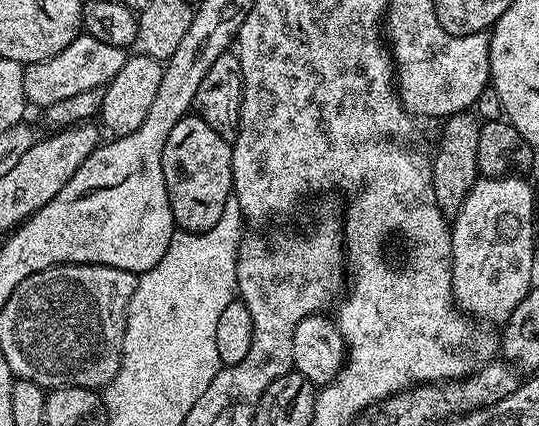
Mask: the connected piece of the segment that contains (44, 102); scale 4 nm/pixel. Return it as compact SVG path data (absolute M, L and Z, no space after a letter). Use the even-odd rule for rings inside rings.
M78 35L62 51L58 51L58 55L24 65L28 105L47 107L59 103L61 99L71 99L82 91L105 87L122 70L125 60L125 50L110 47L110 43L101 43L99 39L87 35Z

